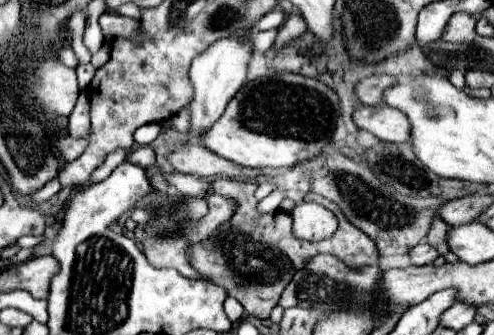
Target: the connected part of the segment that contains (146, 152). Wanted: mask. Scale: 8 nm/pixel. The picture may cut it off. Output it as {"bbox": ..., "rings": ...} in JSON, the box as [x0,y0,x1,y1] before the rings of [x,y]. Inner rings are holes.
{"bbox":[127,146,155,168],"rings":[[[139,146],[137,150],[133,150],[127,156],[127,162],[137,164],[141,168],[151,168],[151,166],[155,166],[155,152],[149,146]]]}

